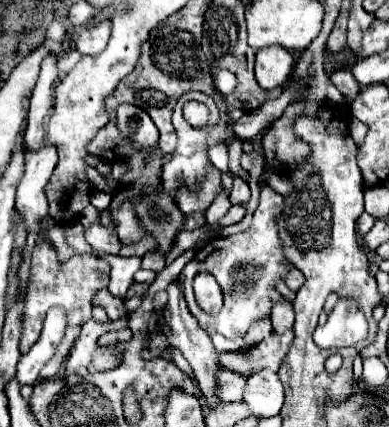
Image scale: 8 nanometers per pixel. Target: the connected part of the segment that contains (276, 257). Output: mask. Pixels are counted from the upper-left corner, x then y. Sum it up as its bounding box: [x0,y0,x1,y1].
[178,187,288,339]

